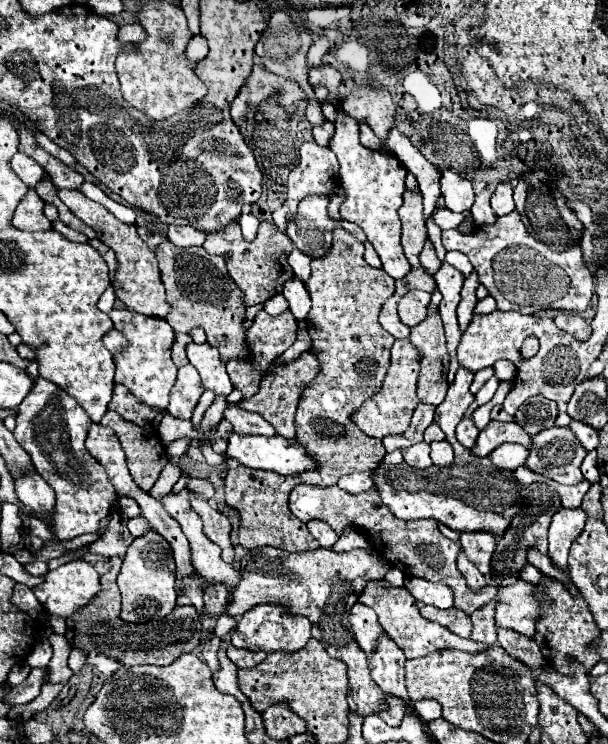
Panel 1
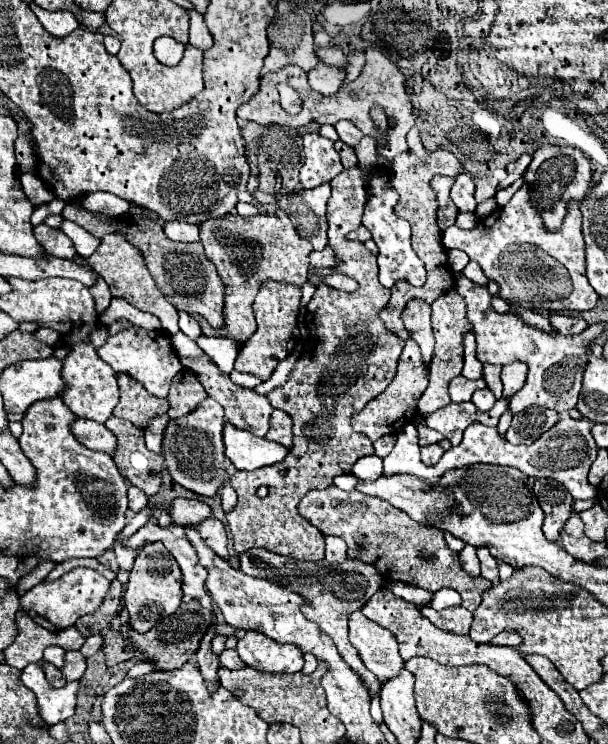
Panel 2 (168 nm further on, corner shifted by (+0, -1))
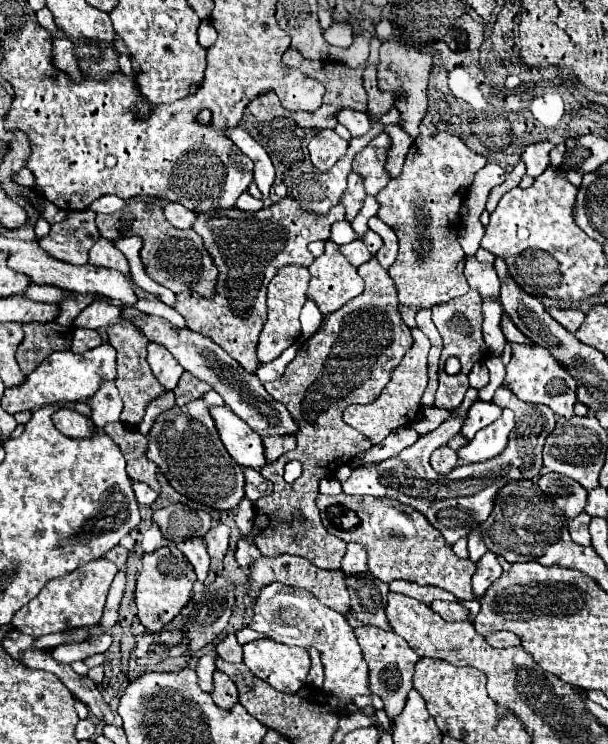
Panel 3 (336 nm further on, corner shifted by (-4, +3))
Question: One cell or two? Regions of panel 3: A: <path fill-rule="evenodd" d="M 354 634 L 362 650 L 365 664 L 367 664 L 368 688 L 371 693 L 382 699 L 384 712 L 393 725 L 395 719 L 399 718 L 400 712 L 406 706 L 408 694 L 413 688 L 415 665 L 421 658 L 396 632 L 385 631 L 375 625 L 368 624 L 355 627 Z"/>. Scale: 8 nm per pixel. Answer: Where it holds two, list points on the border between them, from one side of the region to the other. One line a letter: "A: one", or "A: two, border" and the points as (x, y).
A: one

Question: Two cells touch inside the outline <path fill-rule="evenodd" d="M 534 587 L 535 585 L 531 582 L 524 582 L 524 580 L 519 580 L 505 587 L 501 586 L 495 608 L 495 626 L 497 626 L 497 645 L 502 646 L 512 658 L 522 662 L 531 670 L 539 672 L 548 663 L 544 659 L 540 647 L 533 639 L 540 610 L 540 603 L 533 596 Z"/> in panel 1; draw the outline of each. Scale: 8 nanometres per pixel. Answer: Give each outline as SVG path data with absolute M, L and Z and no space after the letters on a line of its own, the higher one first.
M524 580L501 586L495 608L495 626L533 638L540 610L540 603L533 596L534 587Z
M497 627L497 645L502 646L512 658L535 672L543 670L548 665L534 639L527 638L513 630Z

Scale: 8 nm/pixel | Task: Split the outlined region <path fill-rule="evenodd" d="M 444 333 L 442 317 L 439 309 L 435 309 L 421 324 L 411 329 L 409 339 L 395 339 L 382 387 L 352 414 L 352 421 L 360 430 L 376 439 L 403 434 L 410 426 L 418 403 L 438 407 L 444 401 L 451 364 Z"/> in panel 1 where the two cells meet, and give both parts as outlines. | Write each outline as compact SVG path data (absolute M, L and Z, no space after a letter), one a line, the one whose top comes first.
M439 309L428 313L421 324L411 329L409 340L420 350L421 372L417 385L420 403L438 407L447 394L450 354L446 347L444 327Z
M395 339L391 349L391 363L382 387L352 414L352 421L365 434L382 439L386 436L403 434L410 426L412 415L420 403L417 395L421 372L420 357L420 350L417 350L409 339Z

